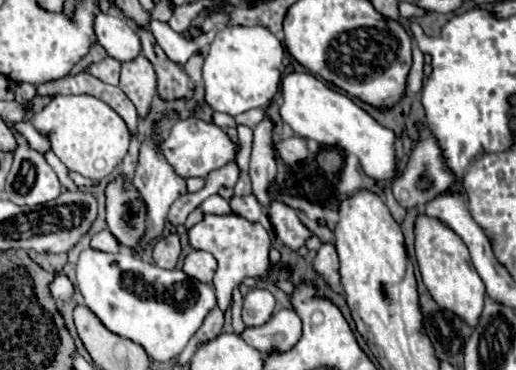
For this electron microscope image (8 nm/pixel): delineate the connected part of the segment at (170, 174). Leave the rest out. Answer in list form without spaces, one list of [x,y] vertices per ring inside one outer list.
[[[153,131],[151,137],[147,137],[141,143],[139,163],[137,163],[135,179],[133,179],[137,189],[141,189],[141,195],[145,197],[145,203],[147,203],[147,209],[149,209],[149,235],[145,235],[145,241],[141,243],[141,251],[145,249],[145,245],[151,237],[161,235],[161,229],[163,229],[163,223],[165,223],[165,217],[167,217],[171,203],[187,193],[187,179],[183,179],[181,175],[175,173],[173,165],[165,159],[165,155],[161,151],[161,143],[163,143],[163,137],[159,135],[159,131]]]

